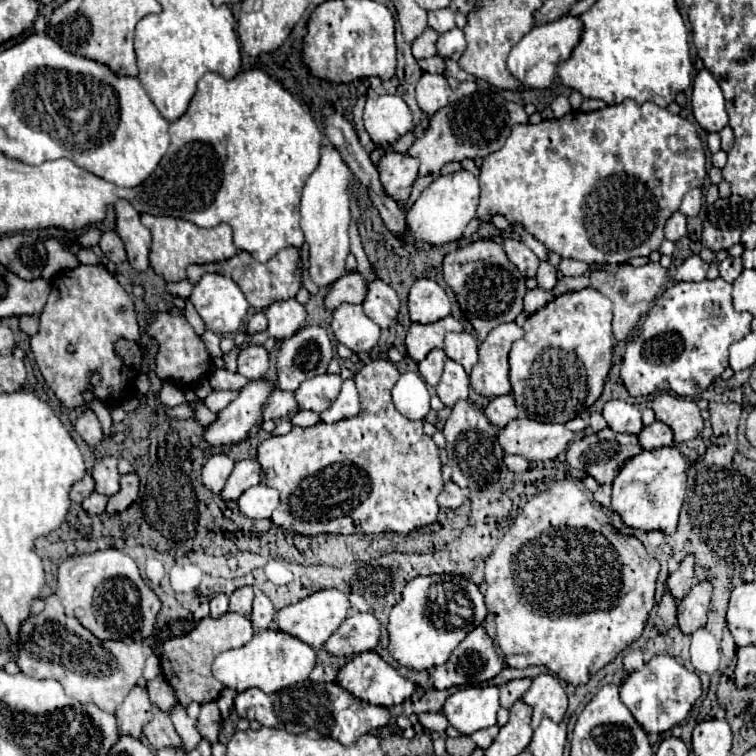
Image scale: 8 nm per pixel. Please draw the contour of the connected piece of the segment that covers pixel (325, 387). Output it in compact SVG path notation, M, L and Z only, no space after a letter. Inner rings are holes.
M323 374L305 380L295 392L299 396L299 408L321 414L339 396L341 386L343 378L339 374Z

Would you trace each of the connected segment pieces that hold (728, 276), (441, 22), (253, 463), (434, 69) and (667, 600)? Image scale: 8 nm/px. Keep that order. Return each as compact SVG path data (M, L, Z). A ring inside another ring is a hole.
M727 256L727 258L719 264L719 274L721 274L721 278L727 280L729 284L735 282L741 272L743 272L743 262L741 262L741 258Z
M441 8L441 10L431 10L429 12L429 26L443 34L451 28L455 28L455 20L453 20L453 10L451 8Z
M245 458L239 460L235 470L231 472L225 488L221 490L221 498L223 500L239 500L239 496L251 488L257 486L263 478L263 468L255 458Z
M431 58L431 60L421 60L419 66L425 70L425 72L431 72L431 74L443 74L445 72L445 64L441 58Z
M665 592L661 602L659 602L659 610L657 610L657 620L655 626L661 632L671 630L677 624L677 600L671 596L671 592Z

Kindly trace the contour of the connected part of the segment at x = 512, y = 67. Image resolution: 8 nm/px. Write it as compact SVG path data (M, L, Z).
M565 14L553 22L547 22L547 24L535 26L511 50L507 68L515 78L519 78L523 82L525 88L547 88L557 74L557 66L561 62L569 60L571 52L575 50L575 46L581 40L581 34L583 34L583 22L579 16L571 16L571 14Z

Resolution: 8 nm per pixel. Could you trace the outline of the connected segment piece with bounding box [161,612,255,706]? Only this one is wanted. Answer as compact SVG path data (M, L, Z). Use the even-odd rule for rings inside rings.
M227 612L225 616L221 616L219 620L213 618L205 618L201 620L189 634L179 636L179 638L171 638L165 642L163 646L163 656L161 656L161 668L163 668L163 676L167 678L167 682L175 688L179 704L189 706L191 700L205 704L205 702L213 702L221 690L225 688L213 674L211 674L211 664L213 660L227 650L245 646L251 638L253 638L255 630L253 624L247 616L239 616L235 612Z

